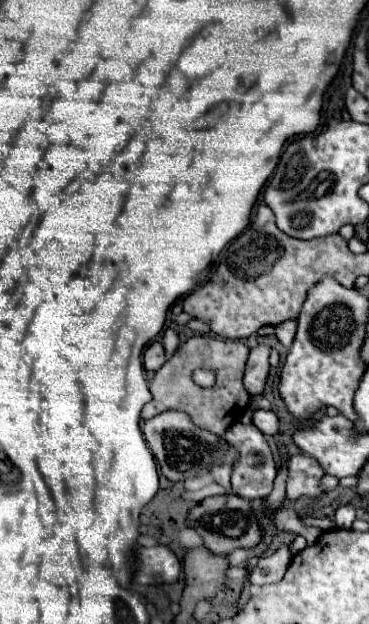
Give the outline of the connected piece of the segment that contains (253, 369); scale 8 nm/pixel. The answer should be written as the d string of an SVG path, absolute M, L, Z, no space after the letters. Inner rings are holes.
M260 345L250 351L250 357L246 363L246 373L244 373L244 387L248 393L262 393L264 391L268 371L270 371L268 355L270 355L270 349L266 345Z

